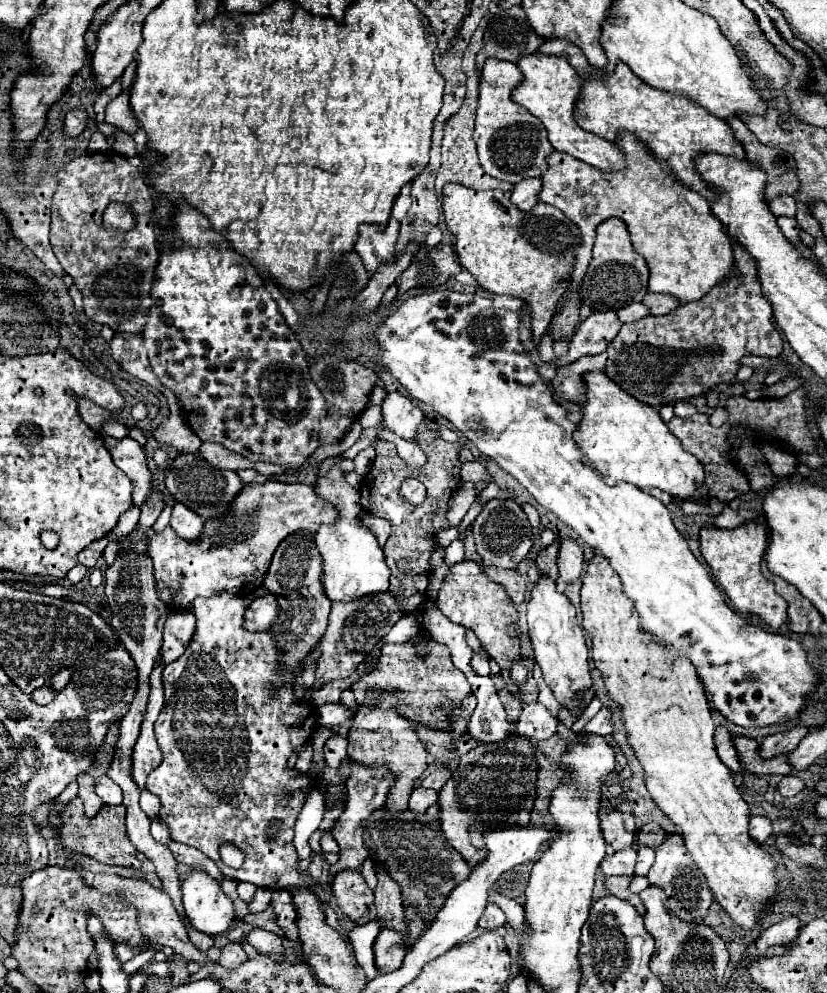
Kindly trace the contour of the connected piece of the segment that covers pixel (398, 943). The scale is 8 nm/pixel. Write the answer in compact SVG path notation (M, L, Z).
M381 930L375 940L373 952L375 952L375 968L379 970L379 974L389 974L401 968L407 948L401 934Z

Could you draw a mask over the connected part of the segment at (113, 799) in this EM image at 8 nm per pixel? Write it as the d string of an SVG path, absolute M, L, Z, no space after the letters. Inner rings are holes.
M99 776L99 778L95 778L93 790L95 790L95 794L97 794L105 804L121 804L121 800L123 800L121 788L119 788L109 776Z

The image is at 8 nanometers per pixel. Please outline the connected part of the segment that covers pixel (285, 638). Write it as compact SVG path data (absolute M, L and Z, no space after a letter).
M295 532L289 540L281 542L277 548L269 572L265 574L265 584L269 592L277 596L277 604L281 614L277 622L269 628L275 638L275 644L281 654L281 670L285 674L299 674L305 668L305 658L315 650L319 640L323 638L329 622L331 602L325 600L325 592L321 592L321 556L315 548L315 540L311 532Z

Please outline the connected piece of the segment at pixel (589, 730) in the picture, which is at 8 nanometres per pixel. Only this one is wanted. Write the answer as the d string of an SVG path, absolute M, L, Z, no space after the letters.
M601 708L599 714L587 722L587 726L581 730L581 734L597 734L597 736L609 736L611 734L611 710Z

